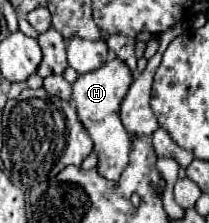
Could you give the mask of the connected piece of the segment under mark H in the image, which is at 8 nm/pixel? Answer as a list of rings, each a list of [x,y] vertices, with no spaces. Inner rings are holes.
[[[108,59],[100,69],[84,73],[78,77],[78,81],[72,85],[74,93],[72,99],[76,103],[78,119],[84,125],[86,133],[94,141],[94,155],[98,157],[96,171],[108,179],[108,181],[118,181],[122,171],[130,163],[130,151],[132,151],[132,137],[126,131],[126,127],[120,123],[120,103],[126,97],[130,85],[132,85],[132,73],[122,65],[122,61]]]

